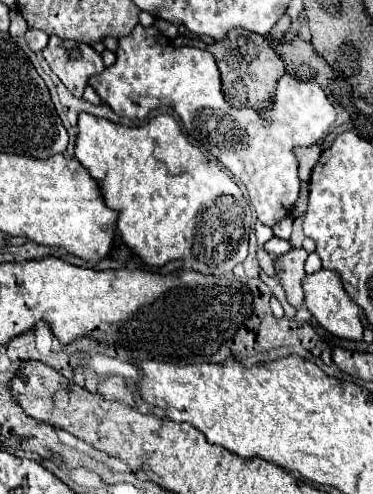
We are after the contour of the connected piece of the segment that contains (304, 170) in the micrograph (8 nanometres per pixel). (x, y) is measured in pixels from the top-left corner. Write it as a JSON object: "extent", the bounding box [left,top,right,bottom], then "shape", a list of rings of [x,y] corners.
{"extent":[295,148,321,182],"shape":[[[303,148],[303,152],[295,150],[295,156],[299,160],[299,176],[301,176],[301,180],[309,182],[311,180],[311,170],[319,162],[321,148]]]}

